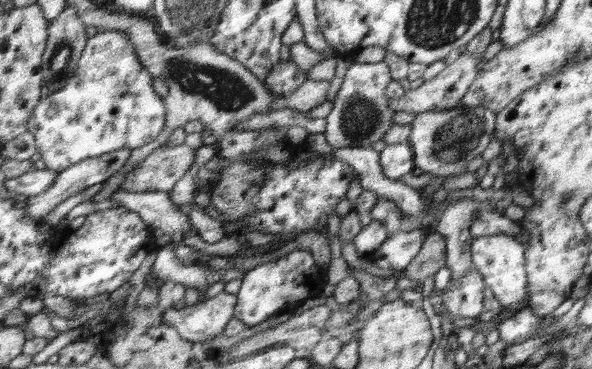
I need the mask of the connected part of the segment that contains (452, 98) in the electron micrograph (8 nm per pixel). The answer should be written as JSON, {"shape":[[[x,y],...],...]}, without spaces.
{"shape":[[[486,27],[481,34],[465,47],[465,51],[453,63],[447,64],[445,69],[429,81],[424,81],[421,87],[408,90],[399,99],[388,99],[388,106],[394,111],[415,112],[416,114],[429,110],[448,110],[460,105],[462,97],[467,93],[469,86],[478,75],[478,59],[482,59],[482,54],[486,47],[492,42],[492,29]]]}

